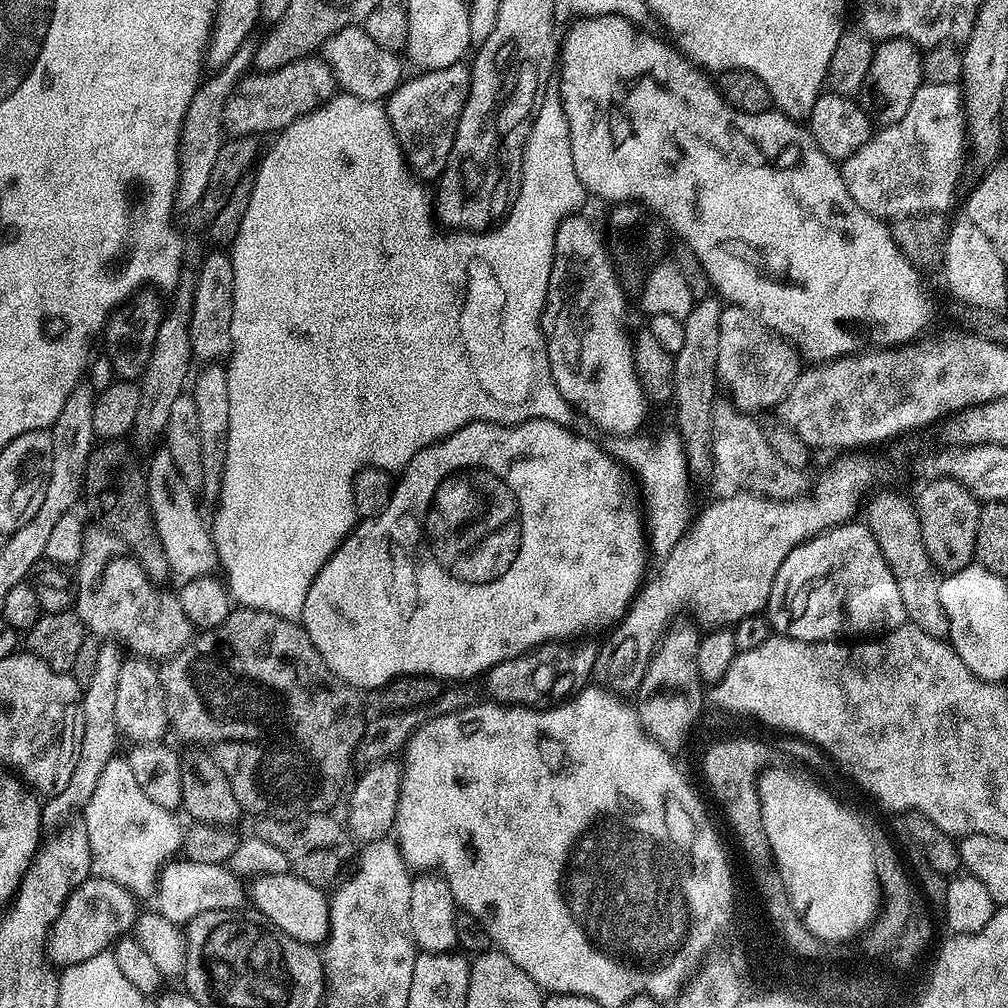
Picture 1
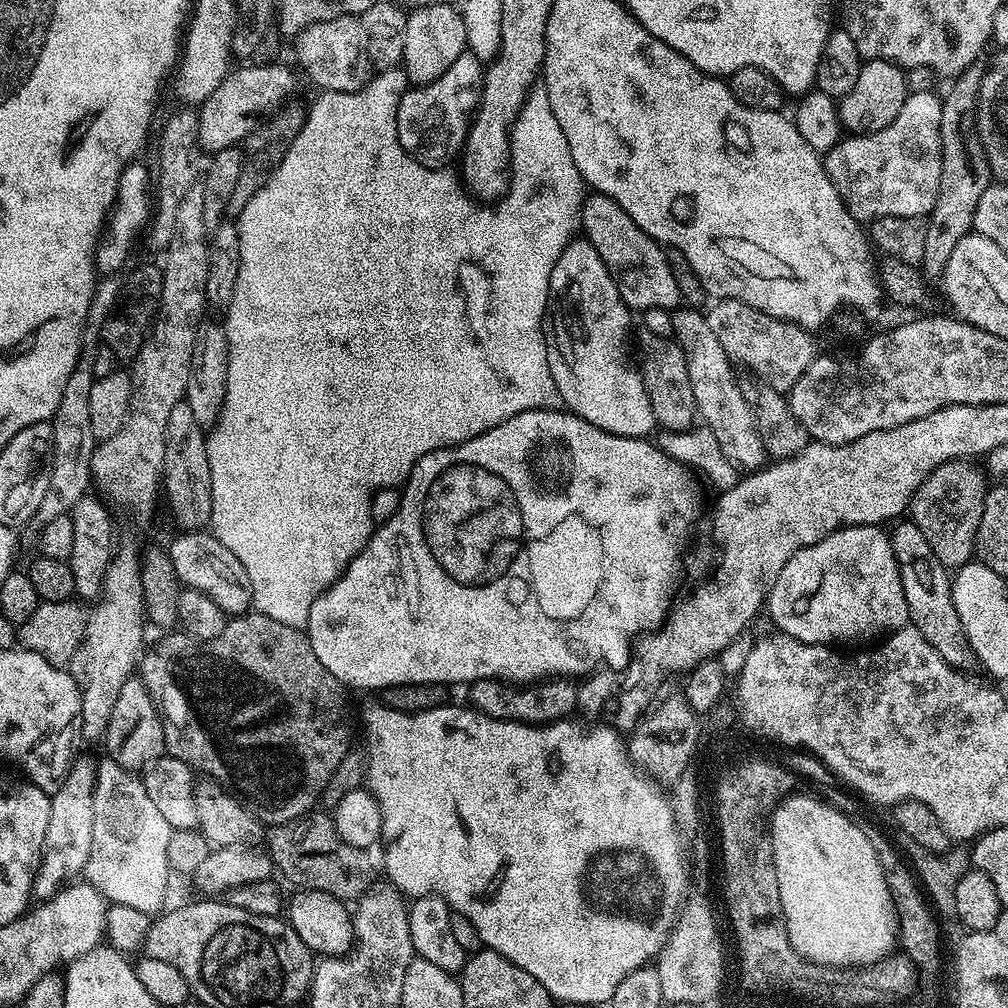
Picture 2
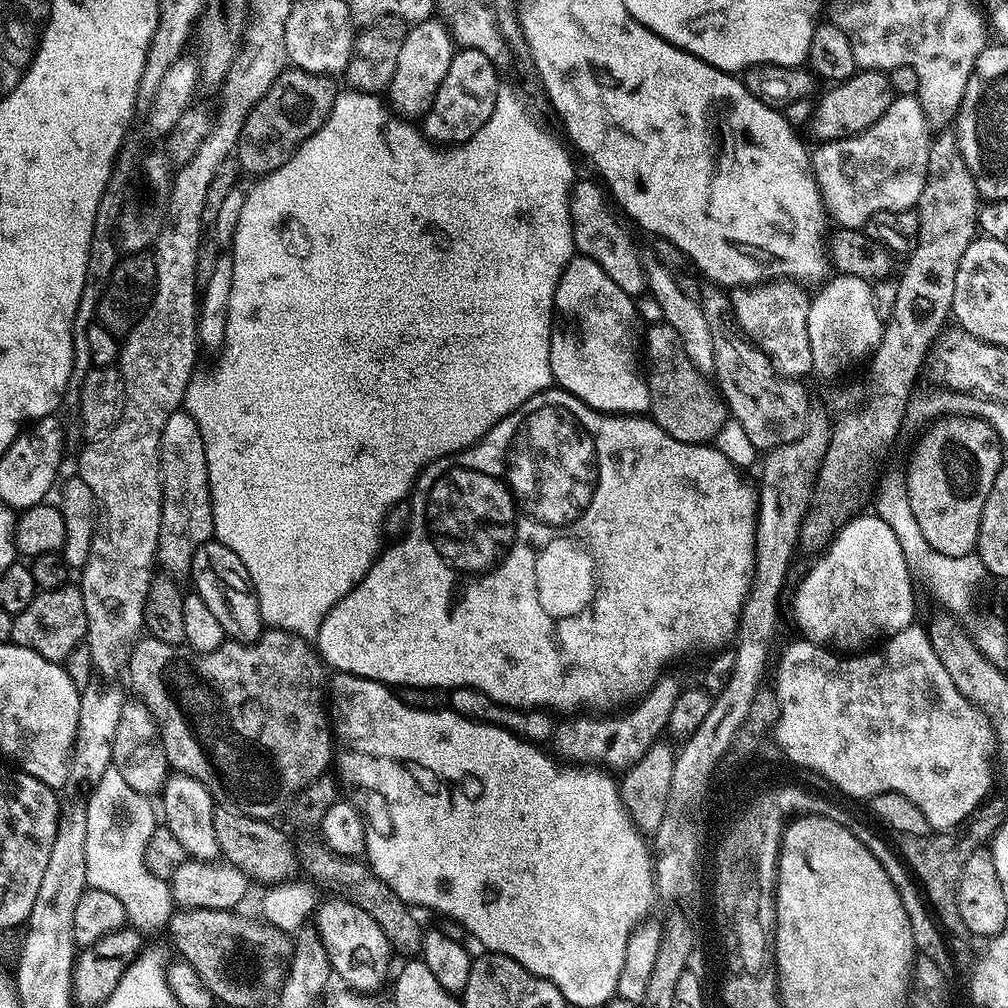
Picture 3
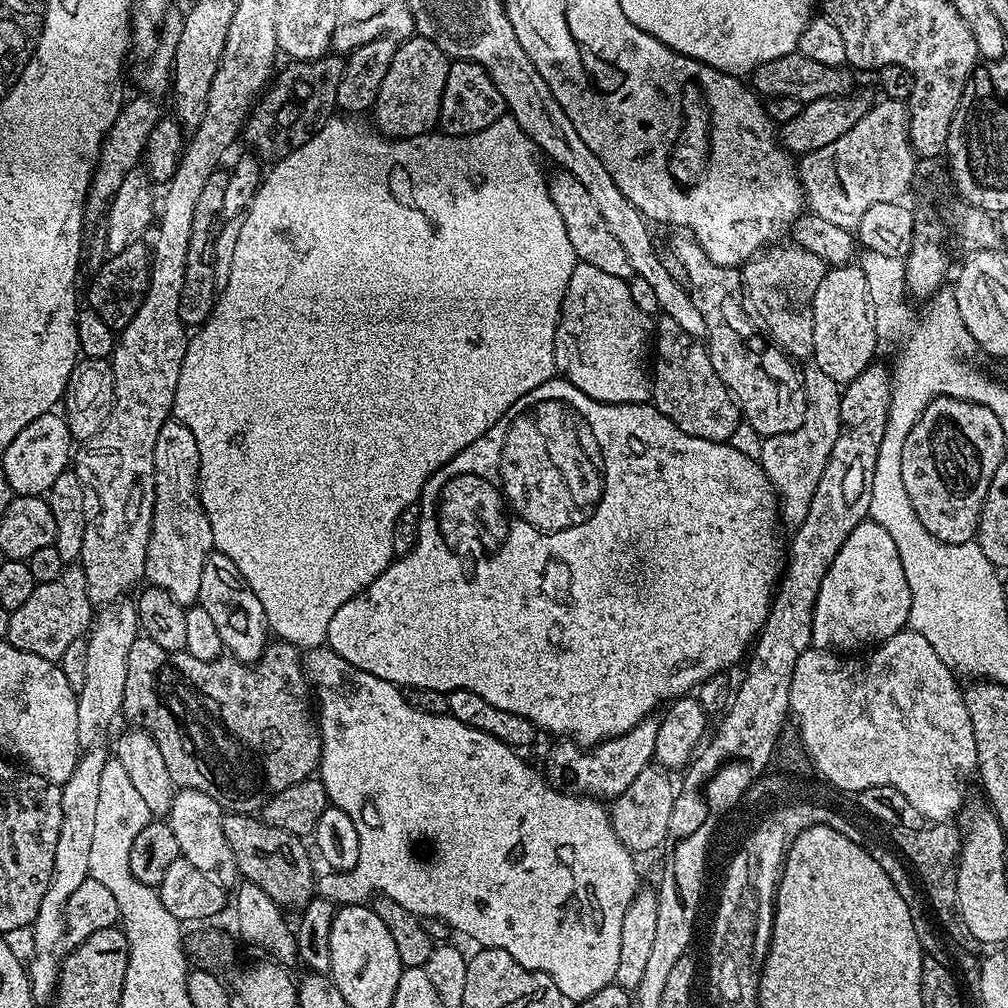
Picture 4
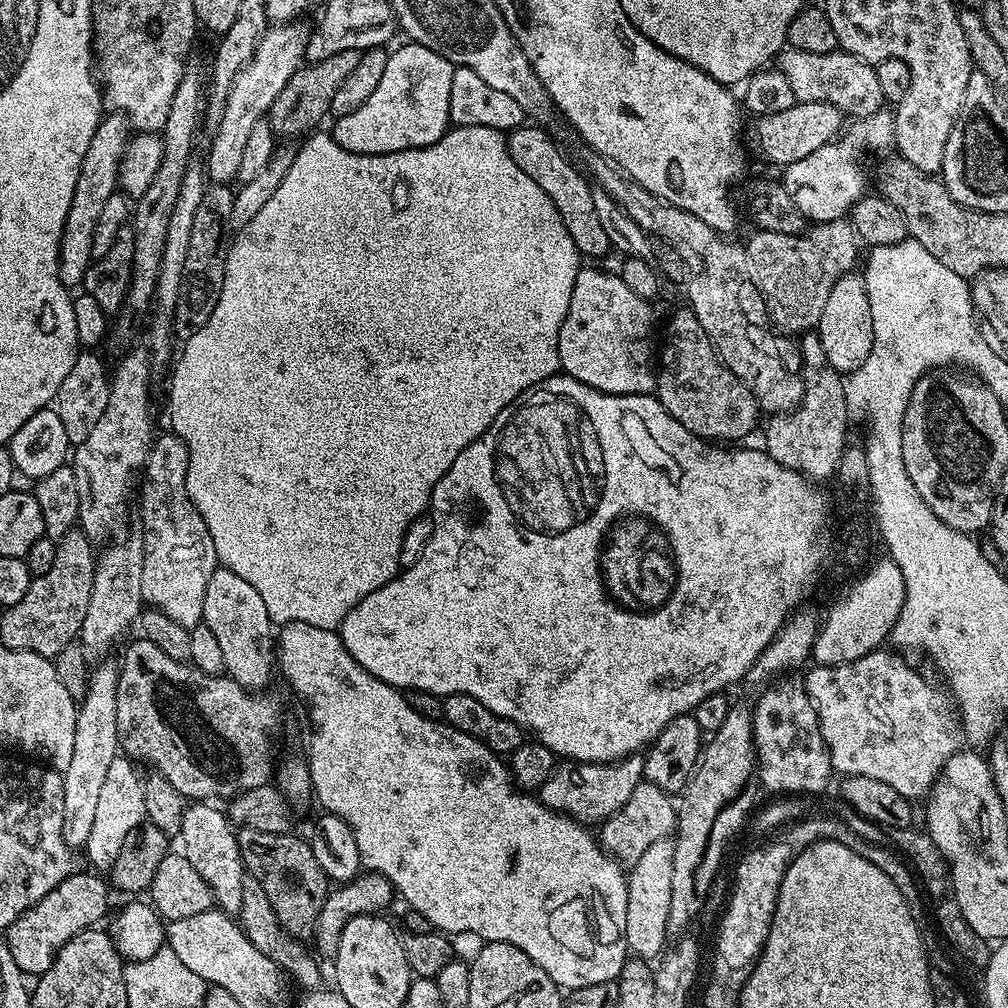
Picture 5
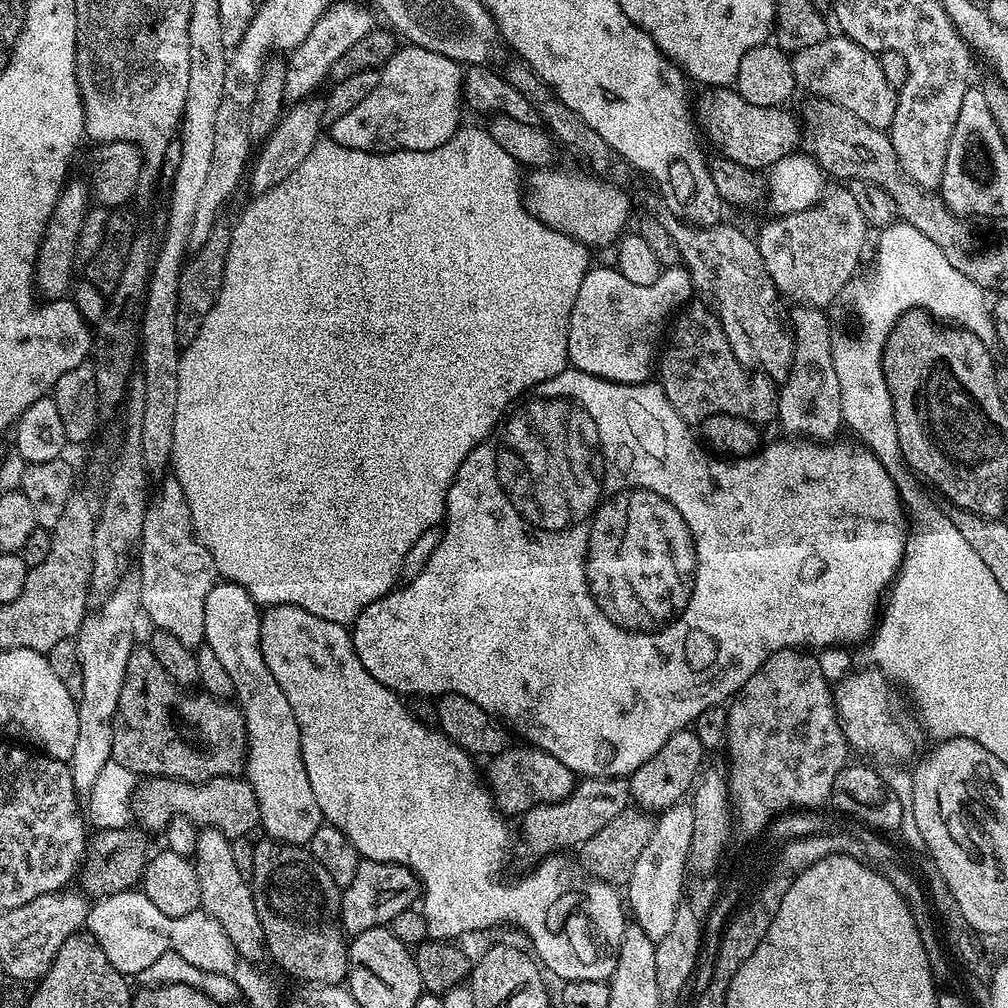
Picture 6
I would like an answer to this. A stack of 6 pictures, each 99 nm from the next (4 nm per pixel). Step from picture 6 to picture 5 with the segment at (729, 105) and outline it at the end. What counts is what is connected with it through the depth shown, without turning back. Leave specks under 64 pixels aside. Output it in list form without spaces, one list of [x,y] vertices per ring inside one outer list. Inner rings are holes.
[[[805,100],[790,106],[790,110],[782,110],[779,114],[766,114],[755,121],[756,129],[752,136],[756,139],[756,148],[772,164],[787,166],[798,162],[798,158],[806,158],[806,154],[814,154],[821,146],[833,143],[841,135],[840,127],[846,121],[845,113],[826,102],[810,102]]]

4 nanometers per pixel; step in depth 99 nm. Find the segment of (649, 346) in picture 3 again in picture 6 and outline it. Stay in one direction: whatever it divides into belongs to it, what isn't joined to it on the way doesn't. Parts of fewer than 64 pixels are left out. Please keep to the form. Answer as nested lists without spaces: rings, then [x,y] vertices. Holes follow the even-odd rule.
[[[689,303],[675,317],[672,341],[668,349],[666,344],[664,357],[662,352],[658,360],[658,383],[670,406],[678,410],[689,426],[699,425],[712,416],[733,416],[757,426],[771,420],[773,423],[777,419],[777,385],[763,374],[753,374],[734,358],[734,350],[730,350],[730,344],[726,342],[726,334],[715,311],[703,303],[696,303]]]

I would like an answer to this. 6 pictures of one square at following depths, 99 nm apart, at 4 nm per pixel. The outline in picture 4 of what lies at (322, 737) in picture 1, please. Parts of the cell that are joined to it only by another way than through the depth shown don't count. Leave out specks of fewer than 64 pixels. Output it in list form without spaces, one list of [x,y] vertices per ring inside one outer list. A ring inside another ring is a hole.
[[[137,638],[130,646],[128,655],[122,716],[123,719],[129,720],[127,722],[129,725],[145,729],[154,738],[154,742],[158,742],[158,750],[162,750],[162,759],[166,761],[166,770],[170,770],[170,778],[177,789],[197,788],[202,794],[214,798],[214,802],[218,802],[221,809],[227,810],[229,813],[259,813],[266,803],[265,798],[273,796],[275,792],[286,790],[286,786],[294,786],[298,782],[309,779],[320,766],[320,729],[317,717],[314,715],[310,681],[304,675],[302,652],[296,645],[288,644],[285,640],[277,639],[275,642],[269,643],[265,647],[264,653],[260,655],[260,659],[249,666],[243,664],[241,660],[232,659],[228,654],[220,656],[217,660],[202,662],[188,652],[171,652],[162,649],[156,642],[147,638]]]

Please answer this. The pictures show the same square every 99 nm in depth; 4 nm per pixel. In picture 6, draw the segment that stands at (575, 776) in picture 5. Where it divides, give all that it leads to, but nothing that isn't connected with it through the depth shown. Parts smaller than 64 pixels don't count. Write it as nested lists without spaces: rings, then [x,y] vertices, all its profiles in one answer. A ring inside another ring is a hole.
[[[590,776],[581,779],[564,800],[539,804],[523,813],[524,836],[540,858],[568,850],[564,848],[576,850],[631,804],[632,792],[628,788],[627,779],[619,776]]]

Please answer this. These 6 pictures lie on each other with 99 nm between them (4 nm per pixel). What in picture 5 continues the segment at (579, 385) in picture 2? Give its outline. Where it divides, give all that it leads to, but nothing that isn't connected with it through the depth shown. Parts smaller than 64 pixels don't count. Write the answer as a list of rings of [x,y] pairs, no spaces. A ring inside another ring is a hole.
[[[581,267],[578,278],[574,278],[574,294],[570,294],[570,310],[566,310],[566,318],[562,322],[558,334],[558,358],[561,369],[567,375],[573,376],[578,382],[615,396],[625,396],[626,394],[647,396],[655,393],[656,372],[654,371],[654,348],[652,352],[652,307],[653,305],[649,301],[644,300],[638,294],[634,294],[634,290],[630,290],[630,286],[626,286],[626,282],[622,282],[622,278],[618,274],[612,273],[611,276],[610,273],[599,272],[596,268]]]

